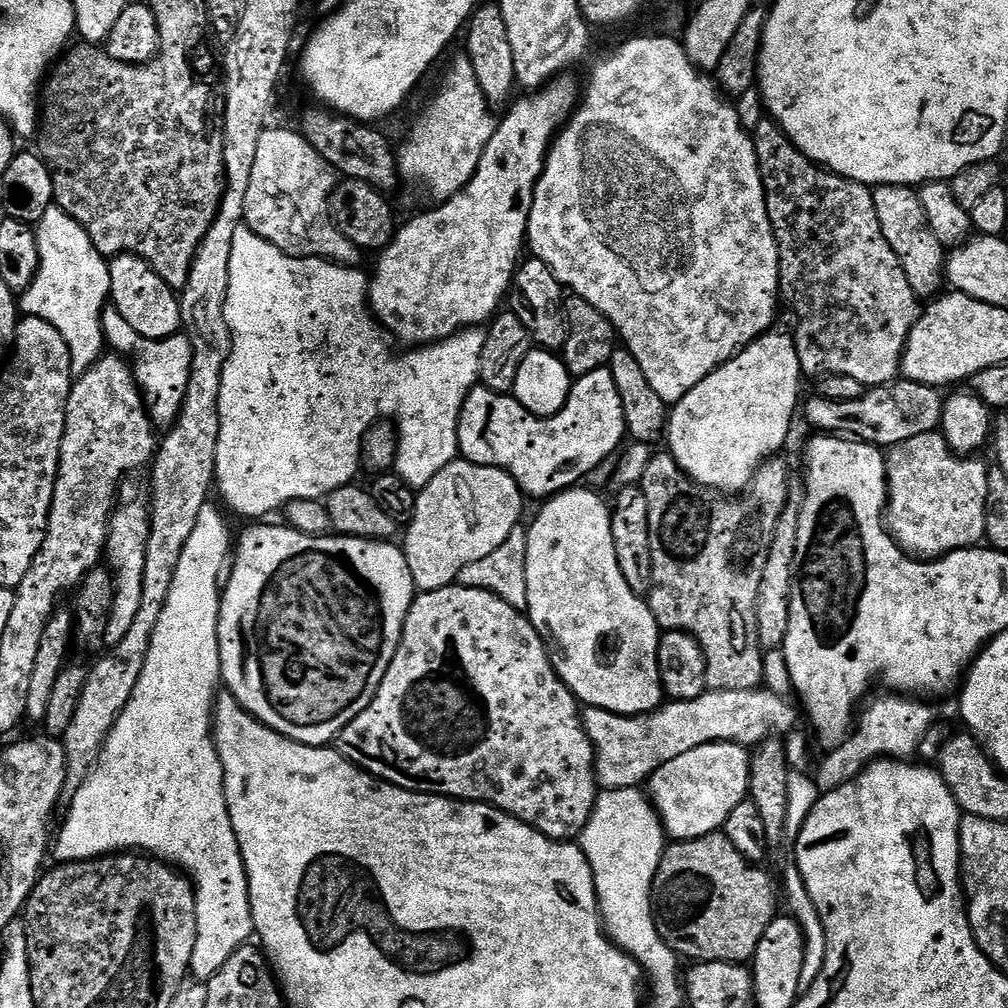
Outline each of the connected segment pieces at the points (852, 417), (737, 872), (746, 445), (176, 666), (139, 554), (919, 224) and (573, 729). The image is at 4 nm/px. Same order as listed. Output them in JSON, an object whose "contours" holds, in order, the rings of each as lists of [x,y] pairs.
{"contours":[[[[897,378],[891,384],[867,389],[862,398],[850,402],[830,402],[813,395],[812,400],[803,401],[802,416],[804,412],[804,420],[813,428],[813,433],[851,438],[887,450],[896,444],[910,442],[910,438],[918,438],[918,434],[930,434],[939,429],[945,402],[945,397],[940,394],[940,388]]],[[[723,831],[712,832],[709,836],[703,836],[702,838],[694,838],[693,840],[678,840],[672,843],[669,843],[667,847],[665,847],[664,853],[662,854],[662,858],[658,862],[658,870],[656,871],[656,877],[654,878],[654,882],[652,883],[652,910],[656,917],[656,929],[658,930],[658,934],[664,940],[664,944],[666,946],[670,946],[673,952],[676,953],[677,957],[683,958],[685,961],[688,959],[688,962],[726,962],[727,964],[742,964],[747,965],[753,954],[758,950],[758,942],[762,942],[762,934],[766,934],[766,926],[770,926],[770,922],[775,920],[778,915],[778,909],[776,909],[776,896],[778,900],[778,892],[772,889],[772,884],[768,881],[768,876],[763,872],[762,869],[756,868],[755,863],[749,862],[743,854],[740,853],[735,846],[729,842],[729,840],[724,837]]],[[[769,330],[753,344],[746,345],[733,360],[715,368],[698,386],[671,405],[666,429],[667,451],[693,484],[717,494],[739,494],[747,488],[760,465],[775,457],[779,453],[776,451],[787,442],[792,432],[792,415],[795,412],[797,415],[802,400],[802,373],[795,339],[789,333],[787,336],[776,331]]],[[[206,506],[198,514],[198,520],[194,530],[190,530],[190,536],[186,538],[186,544],[182,546],[182,552],[176,563],[176,569],[172,574],[170,592],[162,606],[162,612],[154,626],[154,632],[150,638],[148,652],[142,672],[134,686],[134,692],[130,694],[130,700],[122,710],[122,714],[114,722],[108,736],[100,746],[99,753],[86,777],[84,784],[72,796],[72,805],[68,808],[68,817],[60,828],[60,833],[54,836],[54,856],[60,862],[83,860],[85,862],[95,860],[98,856],[109,854],[124,854],[129,850],[139,850],[149,857],[155,858],[177,870],[187,874],[194,885],[196,896],[196,952],[192,955],[191,975],[202,982],[206,982],[218,970],[226,964],[226,958],[234,954],[234,950],[245,947],[246,942],[253,939],[254,929],[252,926],[252,911],[248,898],[248,875],[242,862],[242,854],[238,846],[238,838],[234,834],[234,826],[230,822],[228,803],[224,797],[224,772],[221,770],[220,760],[217,758],[214,745],[214,700],[212,704],[212,691],[220,679],[220,647],[217,638],[217,620],[220,617],[220,598],[222,595],[222,573],[230,560],[230,540],[223,520],[218,516],[213,506]]],[[[128,500],[113,511],[108,521],[108,541],[104,544],[106,567],[112,574],[112,585],[116,593],[112,598],[112,609],[108,611],[106,622],[105,645],[109,649],[118,646],[138,614],[138,606],[142,604],[142,578],[146,568],[146,542],[148,541],[148,508],[140,500]]],[[[881,184],[873,191],[872,197],[874,210],[878,214],[878,226],[882,226],[882,238],[890,242],[890,250],[894,250],[910,286],[917,297],[935,297],[941,291],[940,283],[943,285],[946,280],[946,250],[938,238],[934,238],[926,222],[919,191],[912,186]]],[[[459,582],[433,592],[420,592],[413,599],[404,619],[400,644],[370,706],[366,706],[366,710],[362,710],[362,714],[355,716],[340,732],[334,741],[334,747],[351,764],[369,772],[383,783],[404,788],[407,792],[426,792],[430,796],[446,796],[450,800],[474,800],[478,804],[491,804],[492,807],[501,808],[506,814],[518,818],[523,824],[538,829],[549,840],[575,841],[583,832],[596,805],[598,785],[594,779],[594,753],[582,727],[582,712],[576,697],[561,683],[552,669],[542,638],[521,609],[502,602],[502,598],[486,590],[463,588]]]]}

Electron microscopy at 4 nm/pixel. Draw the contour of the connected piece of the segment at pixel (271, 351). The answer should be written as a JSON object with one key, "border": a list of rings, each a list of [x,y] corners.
{"border":[[[247,226],[234,230],[234,244],[230,246],[228,289],[224,303],[224,322],[228,327],[232,348],[229,350],[226,366],[222,370],[222,382],[218,390],[220,429],[216,446],[214,484],[218,492],[220,488],[221,498],[240,516],[264,518],[267,517],[264,516],[267,512],[279,513],[285,504],[295,500],[323,501],[337,483],[336,452],[344,452],[347,448],[355,449],[365,430],[381,418],[394,418],[396,425],[394,472],[409,488],[413,490],[425,488],[447,464],[457,459],[460,412],[464,408],[466,398],[478,384],[482,346],[486,342],[485,329],[480,326],[465,328],[463,332],[455,332],[445,340],[437,340],[435,344],[425,344],[415,350],[404,350],[401,356],[392,356],[391,346],[383,340],[383,336],[386,336],[385,329],[370,315],[368,303],[370,280],[367,275],[364,277],[360,270],[356,266],[333,264],[330,260],[287,256],[285,252],[279,252],[274,245],[267,244],[263,236],[255,236]]]}

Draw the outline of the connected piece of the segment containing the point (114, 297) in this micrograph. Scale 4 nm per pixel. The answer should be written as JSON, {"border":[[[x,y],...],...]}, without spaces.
{"border":[[[113,256],[108,260],[110,304],[143,340],[165,340],[177,335],[180,326],[180,301],[177,293],[162,282],[144,260],[136,256]]]}

